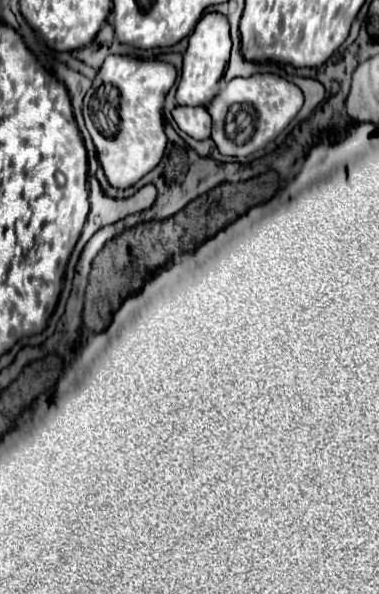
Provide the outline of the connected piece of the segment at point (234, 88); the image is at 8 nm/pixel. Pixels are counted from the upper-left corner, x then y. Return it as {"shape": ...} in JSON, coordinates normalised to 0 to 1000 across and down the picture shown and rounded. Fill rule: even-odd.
{"shape":[[[675,125],[675,128],[660,128],[660,131],[617,131],[596,141],[596,148],[580,152],[580,158],[554,172],[554,178],[544,178],[544,185],[554,189],[559,195],[559,236],[570,239],[580,259],[591,263],[628,263],[639,256],[639,263],[654,263],[686,249],[697,249],[712,236],[723,236],[760,209],[765,202],[792,189],[802,175],[802,162],[797,162],[797,152],[739,131],[739,128],[723,128],[723,125]],[[623,172],[649,172],[649,175],[665,175],[675,185],[681,185],[681,215],[670,222],[670,229],[644,242],[644,246],[628,246],[623,239],[602,236],[594,224],[594,199],[602,182]]]}

